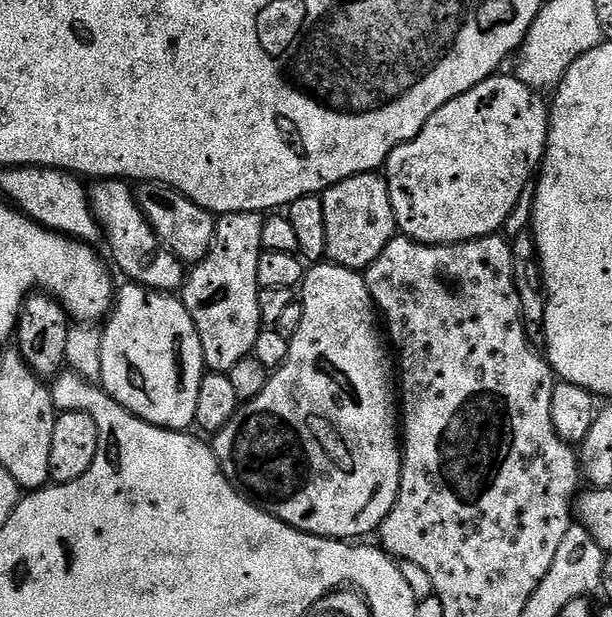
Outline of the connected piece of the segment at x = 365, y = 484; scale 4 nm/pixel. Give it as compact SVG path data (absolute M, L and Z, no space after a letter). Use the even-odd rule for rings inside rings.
M316 264L311 267L304 275L304 281L302 283L302 291L304 290L304 295L302 295L302 301L304 303L304 311L302 312L302 324L298 328L298 332L290 339L288 343L288 359L286 359L283 364L277 368L276 371L269 377L266 388L262 388L262 392L258 392L258 396L254 396L254 400L243 403L240 409L236 411L228 423L226 423L223 428L218 431L214 437L211 439L210 445L214 453L216 454L216 459L220 465L220 471L222 471L225 476L228 477L228 481L235 484L251 501L259 504L261 507L267 508L274 517L278 520L282 520L287 526L292 526L295 530L301 530L307 534L313 534L319 538L338 538L341 540L360 540L363 534L368 534L371 532L379 531L380 525L386 520L386 516L394 508L394 504L398 500L398 492L400 491L400 464L402 461L402 426L398 421L398 410L392 407L392 398L394 402L394 382L388 379L388 354L389 351L386 349L385 339L376 331L375 322L378 322L377 315L374 313L374 303L370 292L366 288L364 283L363 273L351 270L345 266L337 266L335 264Z

